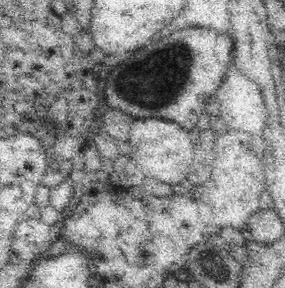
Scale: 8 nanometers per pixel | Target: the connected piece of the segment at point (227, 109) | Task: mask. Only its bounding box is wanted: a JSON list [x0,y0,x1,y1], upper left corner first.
[217,70,268,132]

